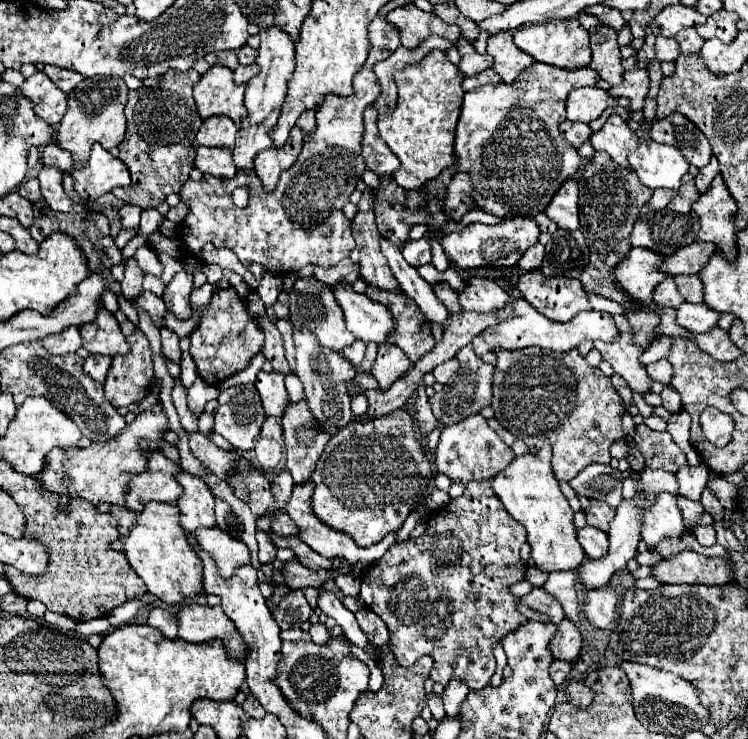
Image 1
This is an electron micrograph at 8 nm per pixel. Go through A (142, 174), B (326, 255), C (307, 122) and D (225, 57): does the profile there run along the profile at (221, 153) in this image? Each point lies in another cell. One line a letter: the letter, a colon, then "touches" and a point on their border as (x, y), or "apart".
A: touches (194, 157)
B: touches (220, 176)
C: apart
D: apart

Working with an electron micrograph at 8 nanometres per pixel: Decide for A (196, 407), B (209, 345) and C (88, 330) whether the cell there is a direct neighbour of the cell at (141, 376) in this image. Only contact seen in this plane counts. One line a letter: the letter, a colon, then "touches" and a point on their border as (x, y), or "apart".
A: apart
B: apart
C: touches (127, 351)

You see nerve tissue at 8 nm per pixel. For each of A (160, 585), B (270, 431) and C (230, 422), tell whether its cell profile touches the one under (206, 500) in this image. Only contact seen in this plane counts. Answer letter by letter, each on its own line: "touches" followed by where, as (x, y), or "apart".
A: touches (179, 518)
B: apart
C: apart

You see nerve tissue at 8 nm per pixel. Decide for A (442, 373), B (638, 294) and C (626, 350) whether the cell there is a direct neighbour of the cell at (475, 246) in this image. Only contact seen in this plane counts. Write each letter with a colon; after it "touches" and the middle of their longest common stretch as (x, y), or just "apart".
A: apart
B: apart
C: apart

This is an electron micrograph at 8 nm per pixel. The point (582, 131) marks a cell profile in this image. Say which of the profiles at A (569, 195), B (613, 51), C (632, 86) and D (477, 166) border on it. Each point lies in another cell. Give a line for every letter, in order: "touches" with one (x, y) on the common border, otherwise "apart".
A: apart
B: apart
C: apart
D: touches (563, 137)

